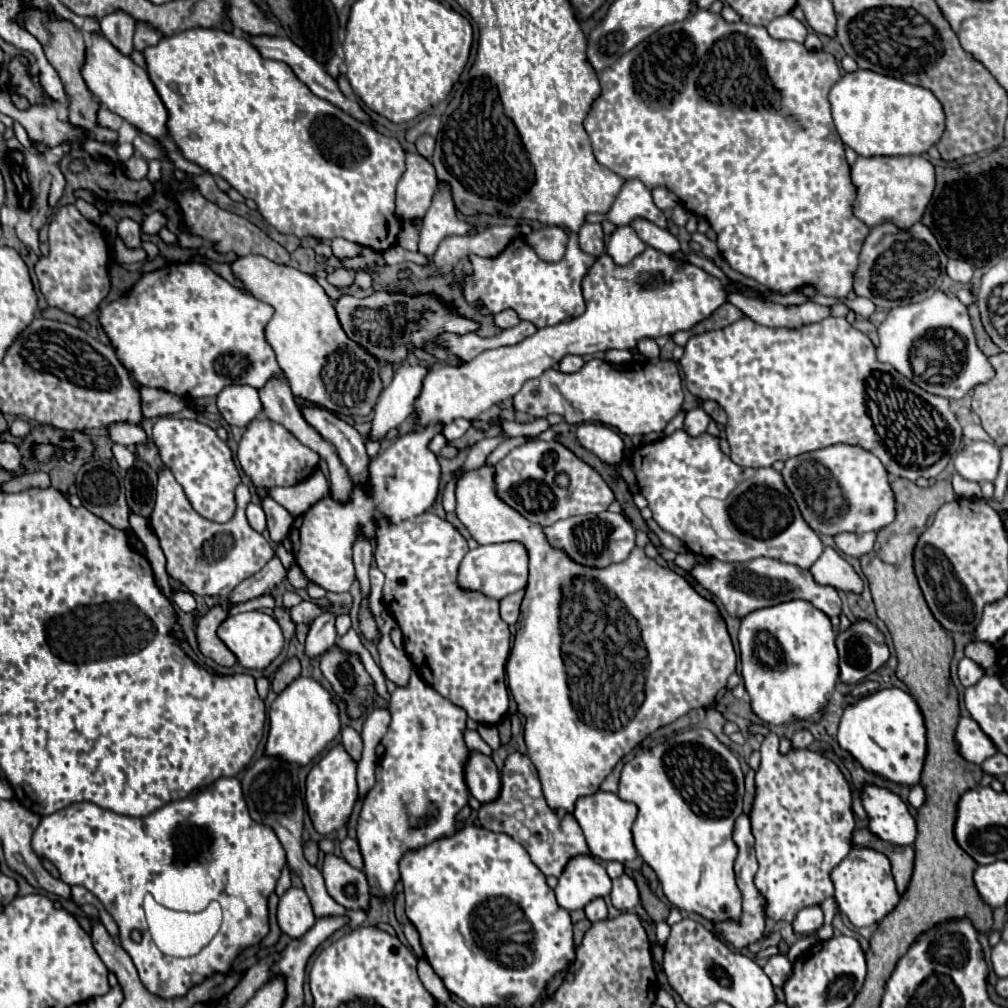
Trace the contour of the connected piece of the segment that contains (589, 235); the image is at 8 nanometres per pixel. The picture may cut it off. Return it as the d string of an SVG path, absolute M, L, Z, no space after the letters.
M584 223L580 227L580 247L582 251L590 255L602 255L604 253L604 233L600 223Z

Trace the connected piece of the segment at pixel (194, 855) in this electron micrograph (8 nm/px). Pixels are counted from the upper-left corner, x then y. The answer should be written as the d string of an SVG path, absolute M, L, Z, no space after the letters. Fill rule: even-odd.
M222 777L212 785L194 791L186 799L172 801L162 809L146 817L126 817L114 811L102 809L94 803L74 803L62 811L42 817L32 837L32 849L38 857L46 857L58 871L66 885L82 885L94 893L106 911L120 927L120 941L138 969L142 985L164 999L182 997L186 991L210 977L216 971L228 971L232 961L248 947L258 945L268 935L268 895L274 891L282 867L286 865L286 853L272 827L256 823L244 803L242 787L236 777ZM146 893L154 893L156 901L176 911L202 911L212 899L222 905L224 921L212 941L194 957L178 959L164 955L150 939L142 899ZM138 929L142 941L134 943L130 931Z

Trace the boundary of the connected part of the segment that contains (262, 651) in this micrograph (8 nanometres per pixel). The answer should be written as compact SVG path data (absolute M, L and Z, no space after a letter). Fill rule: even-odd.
M262 611L238 613L226 619L218 629L218 637L222 637L226 647L238 657L238 663L248 669L266 669L284 647L284 635L280 631L280 625L274 621L274 617Z

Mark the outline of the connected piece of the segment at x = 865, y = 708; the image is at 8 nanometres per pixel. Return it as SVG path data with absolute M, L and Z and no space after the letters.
M882 689L846 707L840 721L840 745L868 773L880 775L896 785L916 785L926 757L926 729L914 697L902 689Z

